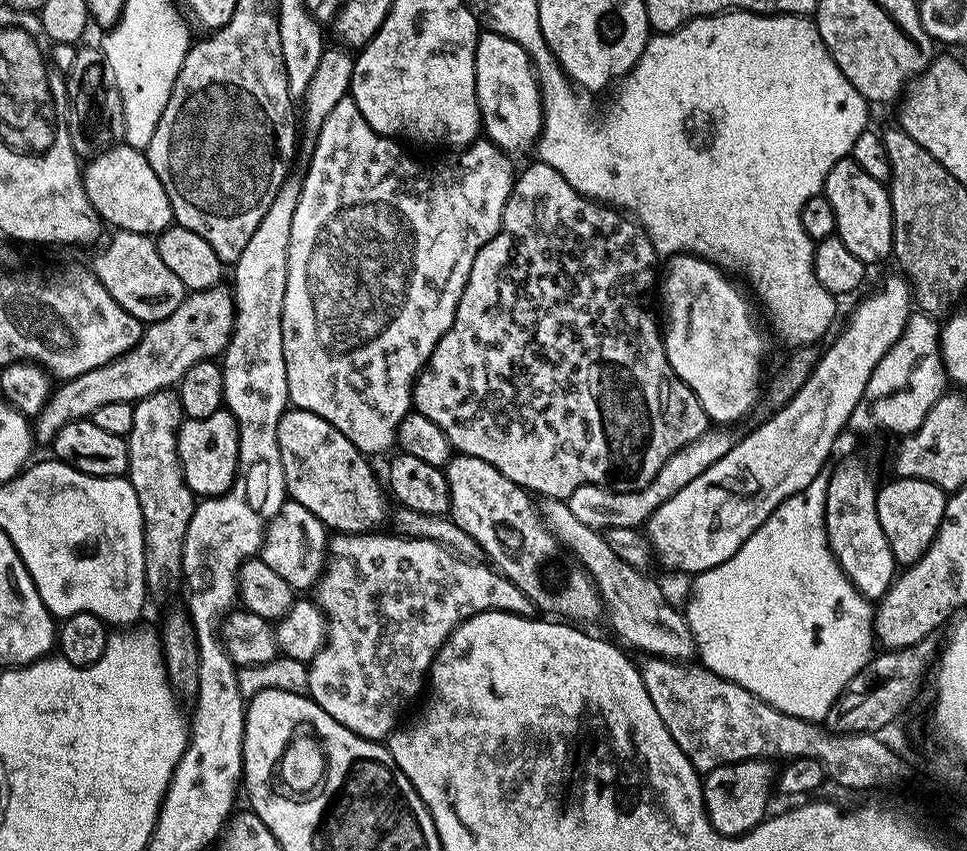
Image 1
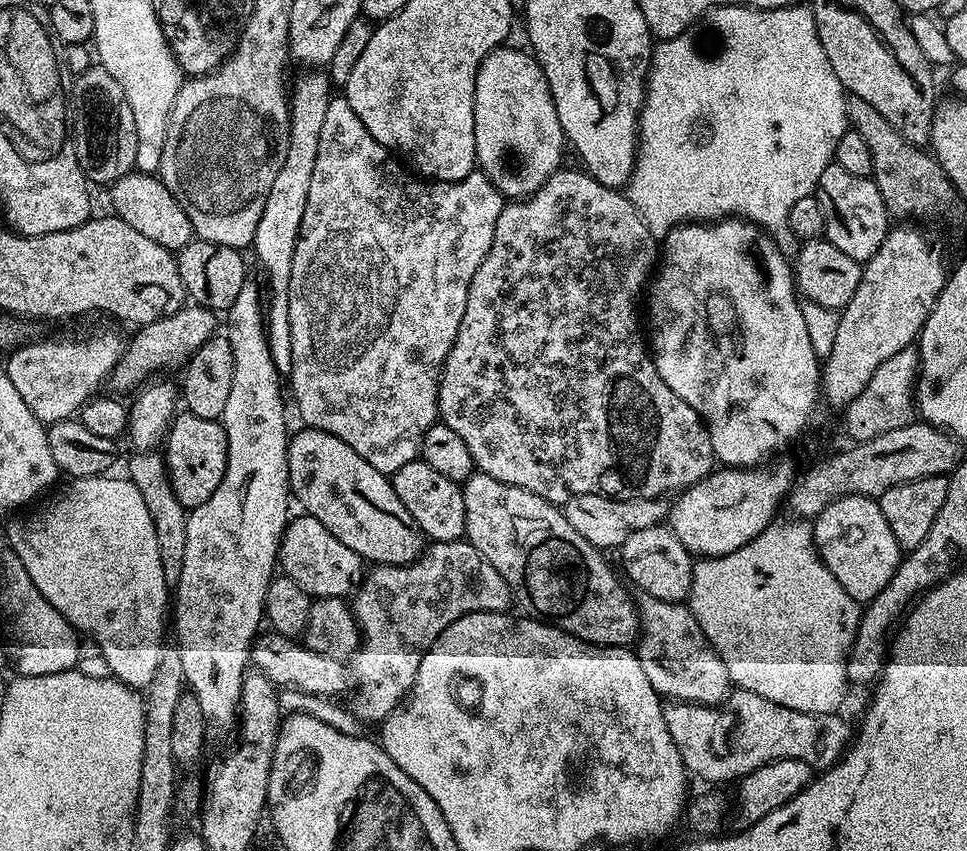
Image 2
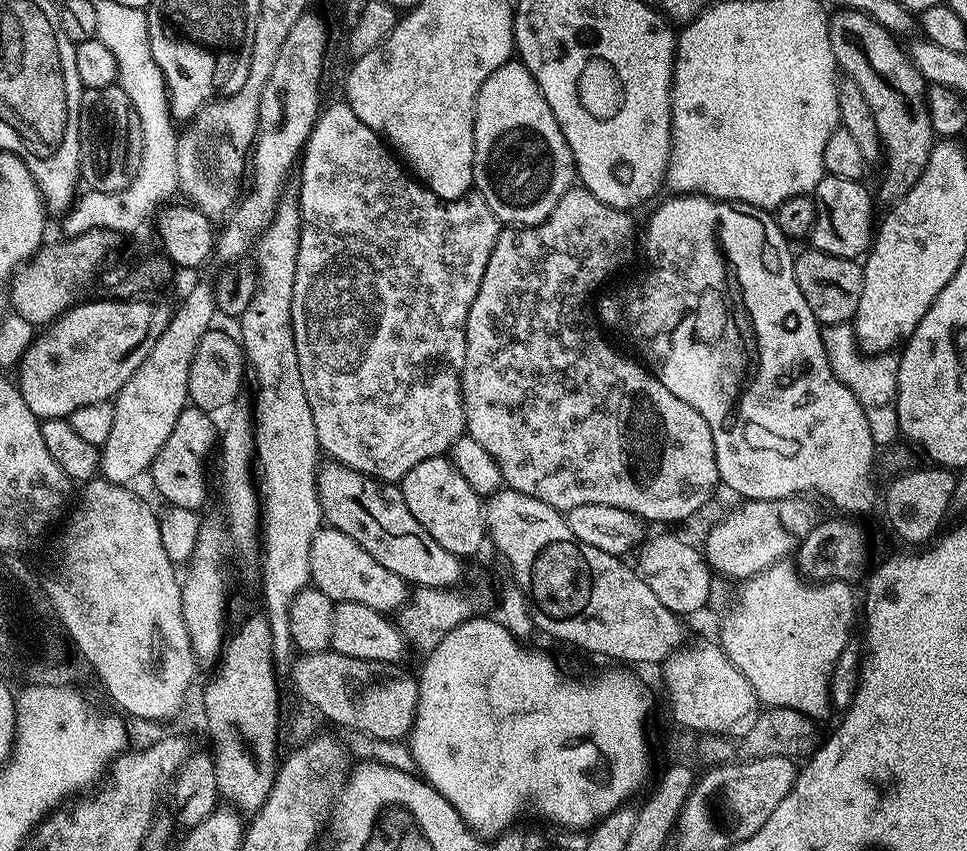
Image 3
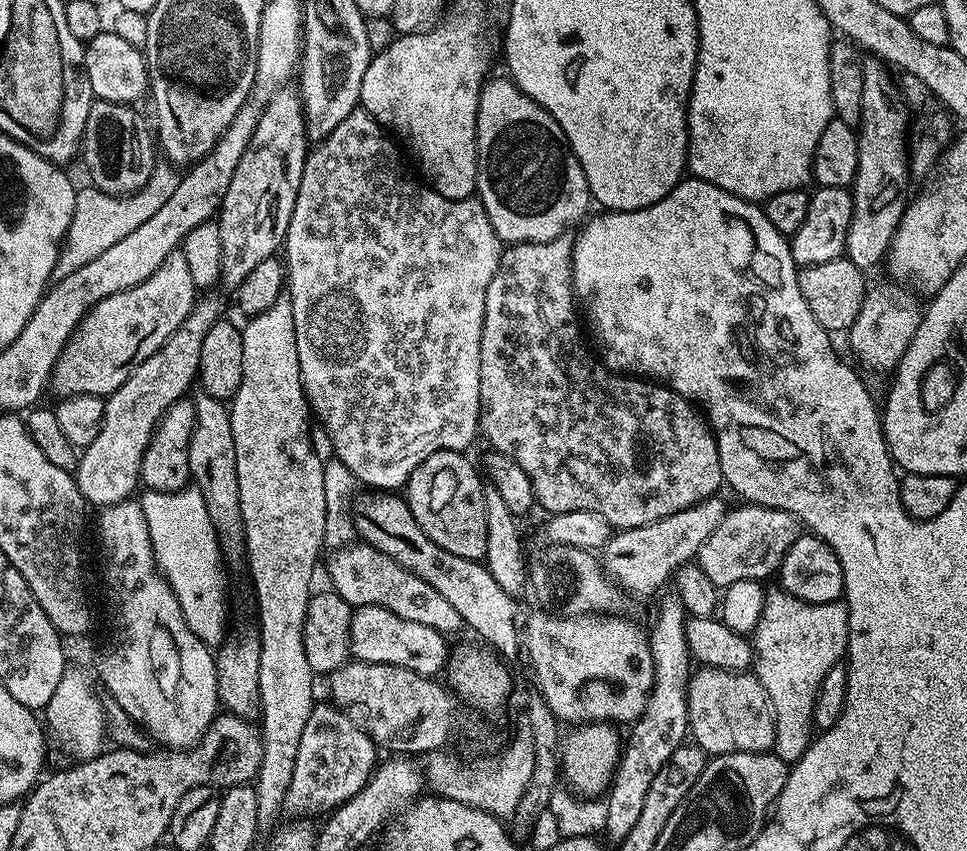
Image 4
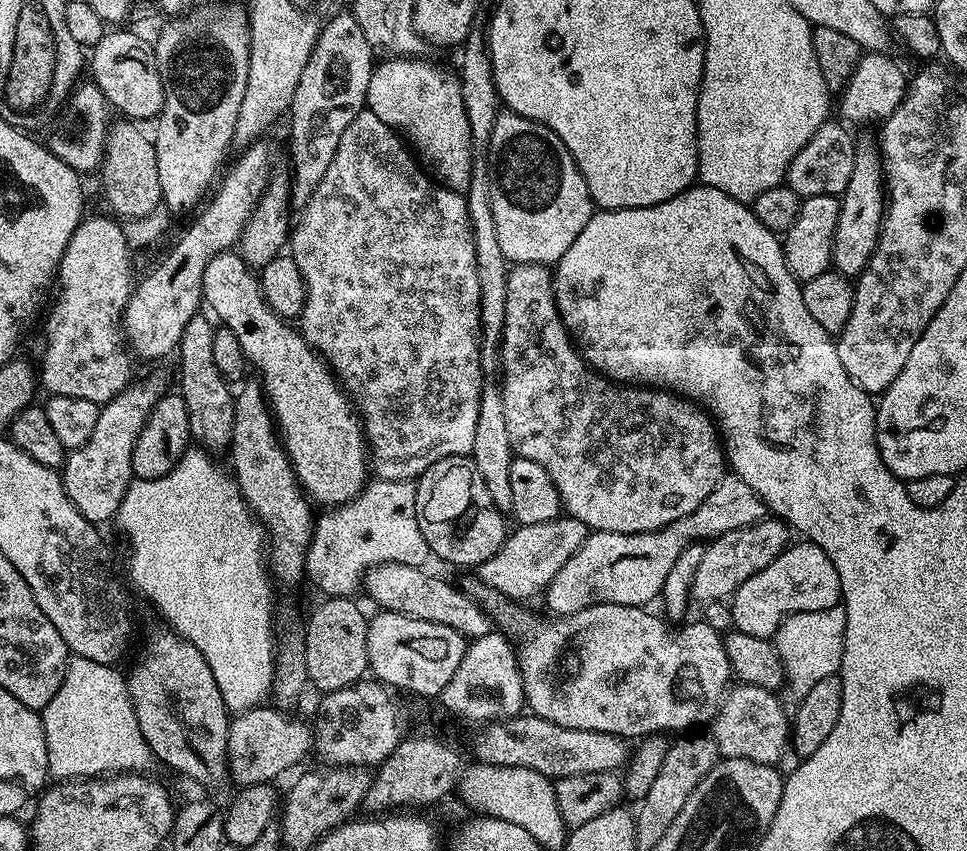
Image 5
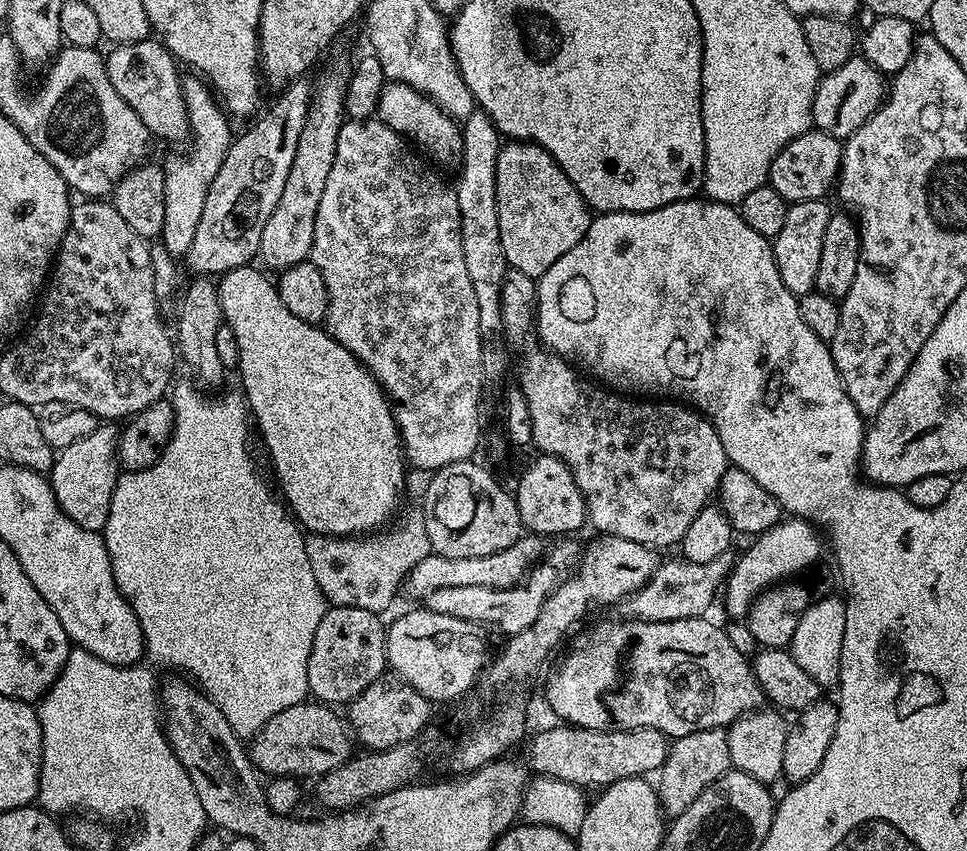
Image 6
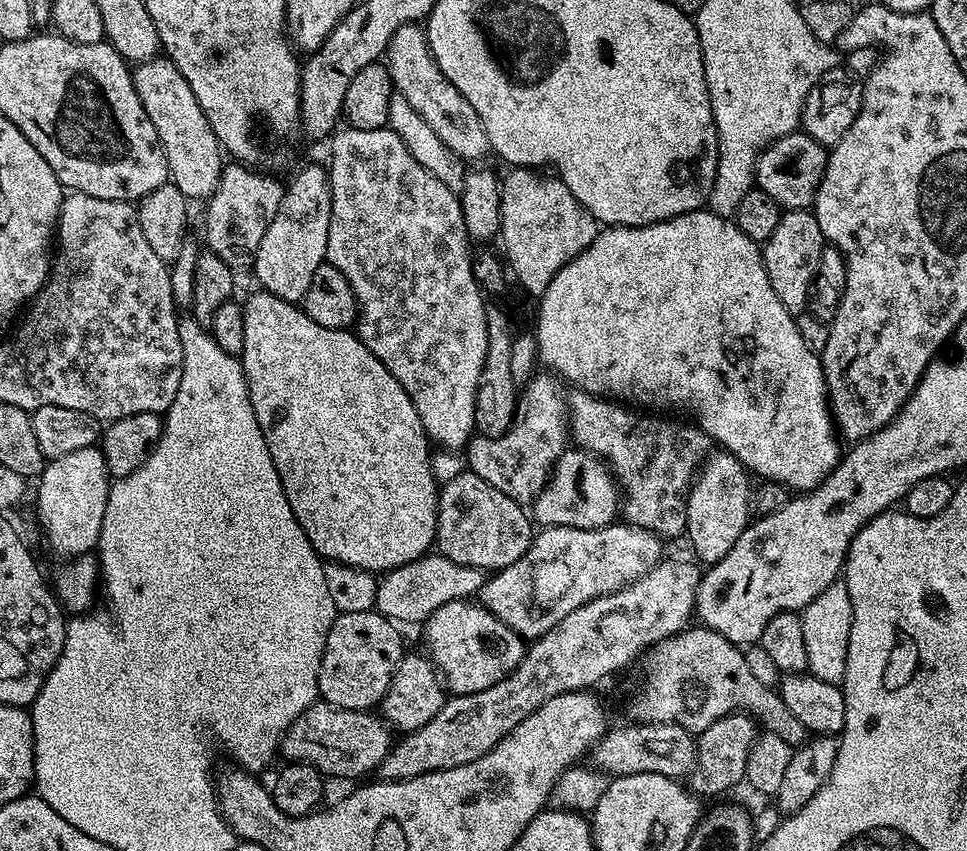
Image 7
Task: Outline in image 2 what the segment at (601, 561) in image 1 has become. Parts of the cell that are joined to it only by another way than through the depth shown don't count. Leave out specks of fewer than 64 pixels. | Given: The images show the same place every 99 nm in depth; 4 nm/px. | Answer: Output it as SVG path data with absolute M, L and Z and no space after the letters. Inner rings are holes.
M644 594L639 597L638 611L640 613L640 637L634 651L642 662L642 671L645 672L646 678L650 678L650 686L654 686L654 690L661 698L667 698L672 702L723 705L730 691L728 671L720 655L712 649L712 643L706 638L706 634L702 634L702 626L698 626L692 609L687 603L664 601L662 598Z

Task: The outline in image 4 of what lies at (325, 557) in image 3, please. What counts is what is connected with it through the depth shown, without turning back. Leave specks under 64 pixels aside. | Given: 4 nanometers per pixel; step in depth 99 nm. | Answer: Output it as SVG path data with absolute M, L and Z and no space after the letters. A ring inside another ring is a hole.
M352 542L333 551L331 555L332 561L328 564L328 576L332 579L331 587L346 603L353 606L382 606L390 610L390 614L398 614L398 618L422 622L422 626L430 626L445 634L465 627L458 610L454 610L454 606L450 606L450 602L446 602L446 598L442 598L442 594L438 594L438 590L434 590L430 582L422 582L418 574L398 566L394 558L386 558L386 554L374 550L370 545Z

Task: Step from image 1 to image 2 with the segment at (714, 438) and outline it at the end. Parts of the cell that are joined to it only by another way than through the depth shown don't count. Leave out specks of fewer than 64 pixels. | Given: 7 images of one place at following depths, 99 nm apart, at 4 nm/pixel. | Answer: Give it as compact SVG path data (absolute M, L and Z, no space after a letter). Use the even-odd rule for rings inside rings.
M578 494L570 498L563 505L562 511L565 518L590 542L594 547L601 550L619 549L636 530L645 530L658 527L667 521L670 504L667 499L655 496L654 498L630 498L629 500L617 500L611 494Z

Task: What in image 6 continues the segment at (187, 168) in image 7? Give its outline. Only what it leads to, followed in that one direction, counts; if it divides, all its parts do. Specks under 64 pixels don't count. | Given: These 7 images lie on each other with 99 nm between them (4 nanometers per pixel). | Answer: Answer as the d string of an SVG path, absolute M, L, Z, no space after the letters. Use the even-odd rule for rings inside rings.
M149 38L134 44L117 45L111 50L110 54L107 53L105 64L114 90L117 90L119 96L124 98L127 105L138 114L138 118L142 119L153 137L158 136L168 142L180 142L183 139L185 141L189 137L190 130L188 111L181 90L183 81L176 70L178 69L177 61L168 48L161 41Z

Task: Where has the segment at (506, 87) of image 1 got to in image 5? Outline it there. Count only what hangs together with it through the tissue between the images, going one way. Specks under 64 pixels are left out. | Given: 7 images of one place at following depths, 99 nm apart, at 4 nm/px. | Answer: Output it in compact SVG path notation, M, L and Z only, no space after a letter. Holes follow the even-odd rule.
M504 110L497 115L494 130L490 130L486 155L490 205L502 254L513 265L555 265L562 254L574 246L574 238L582 234L582 226L590 222L594 211L592 195L590 190L586 190L586 178L582 178L570 150L566 150L566 142L562 142L545 124Z

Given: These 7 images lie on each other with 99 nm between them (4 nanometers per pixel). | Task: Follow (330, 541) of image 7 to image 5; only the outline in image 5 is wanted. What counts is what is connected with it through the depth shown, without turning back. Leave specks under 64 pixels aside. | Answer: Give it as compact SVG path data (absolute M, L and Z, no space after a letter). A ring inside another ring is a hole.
M239 251L214 253L210 262L206 262L206 270L202 270L202 290L203 303L212 307L211 315L217 321L220 319L219 323L223 327L234 330L234 338L238 338L242 346L245 361L251 367L253 364L264 375L264 395L272 409L278 435L305 496L317 505L324 504L322 506L341 505L354 499L370 480L370 449L366 443L361 417L354 411L348 393L341 388L340 381L328 367L328 361L304 341L300 331L277 312L273 312L264 301L257 273L249 268L248 263L240 257Z

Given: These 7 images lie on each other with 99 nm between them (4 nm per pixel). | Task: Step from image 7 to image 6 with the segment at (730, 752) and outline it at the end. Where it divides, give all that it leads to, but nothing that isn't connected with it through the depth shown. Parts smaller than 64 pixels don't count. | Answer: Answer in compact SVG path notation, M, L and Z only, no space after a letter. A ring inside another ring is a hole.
M724 728L698 730L694 734L675 737L669 743L668 758L658 773L658 779L660 779L658 795L661 808L669 817L681 816L690 806L690 802L694 802L694 798L698 798L698 794L706 790L706 786L713 784L718 777L731 768L730 742Z

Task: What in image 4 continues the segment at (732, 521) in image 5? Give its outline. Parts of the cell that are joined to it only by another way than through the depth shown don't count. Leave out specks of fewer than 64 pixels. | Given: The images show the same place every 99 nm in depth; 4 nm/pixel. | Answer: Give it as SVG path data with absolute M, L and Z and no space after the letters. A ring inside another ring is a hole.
M720 494L710 496L653 524L617 531L602 549L604 573L633 597L655 597L665 587L663 584L668 579L671 581L678 570L699 557L700 547L706 542L706 538L710 538L710 534L714 534L714 530L722 526L730 508L730 504L722 497Z

